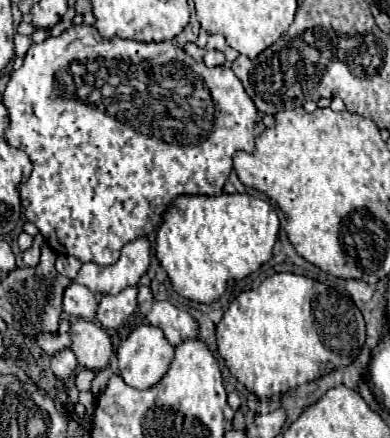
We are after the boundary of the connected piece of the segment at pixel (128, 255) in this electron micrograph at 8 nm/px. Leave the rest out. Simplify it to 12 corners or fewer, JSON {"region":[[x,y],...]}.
{"region":[[147,237],[129,241],[115,265],[83,263],[77,283],[93,293],[137,285],[151,263]]}

